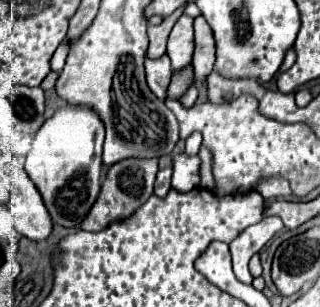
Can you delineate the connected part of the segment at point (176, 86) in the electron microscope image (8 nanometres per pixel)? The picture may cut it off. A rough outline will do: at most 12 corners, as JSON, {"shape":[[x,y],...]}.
{"shape":[[193,64],[175,70],[167,98],[179,100],[195,82]]}

